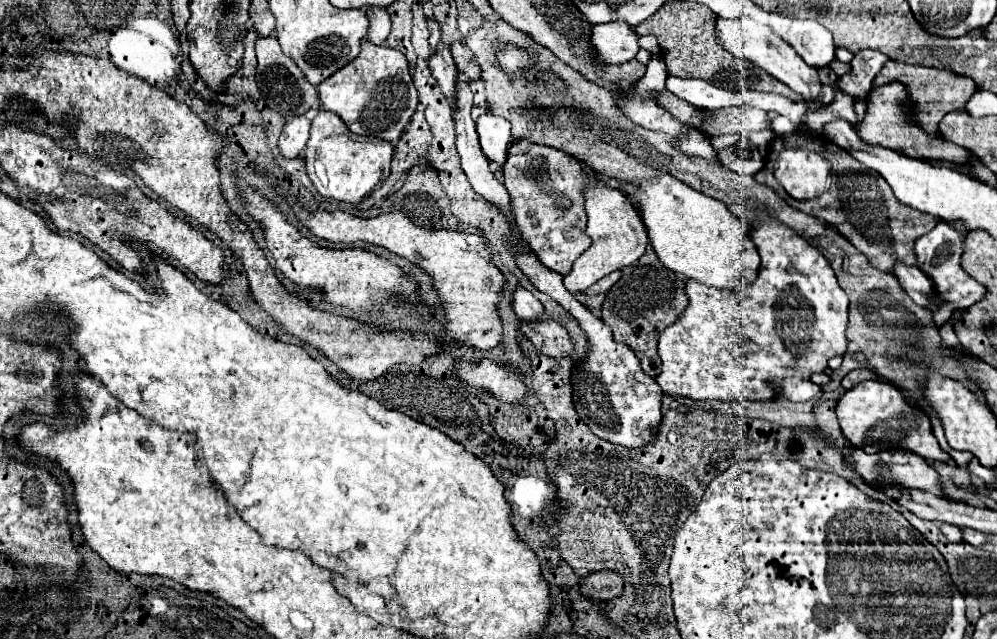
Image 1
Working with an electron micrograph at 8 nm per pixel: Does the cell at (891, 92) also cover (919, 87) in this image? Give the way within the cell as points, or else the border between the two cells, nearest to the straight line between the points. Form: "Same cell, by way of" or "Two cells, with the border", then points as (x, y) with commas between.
Two cells, with the border (873, 87), (885, 85), (886, 83), (890, 83), (890, 81), (903, 83), (907, 87), (908, 99), (911, 100), (912, 107), (915, 108), (918, 116)

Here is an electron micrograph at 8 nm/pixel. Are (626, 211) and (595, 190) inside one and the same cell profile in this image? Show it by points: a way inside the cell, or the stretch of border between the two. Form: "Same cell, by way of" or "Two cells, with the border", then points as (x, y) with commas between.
Same cell, by way of (610, 198)

